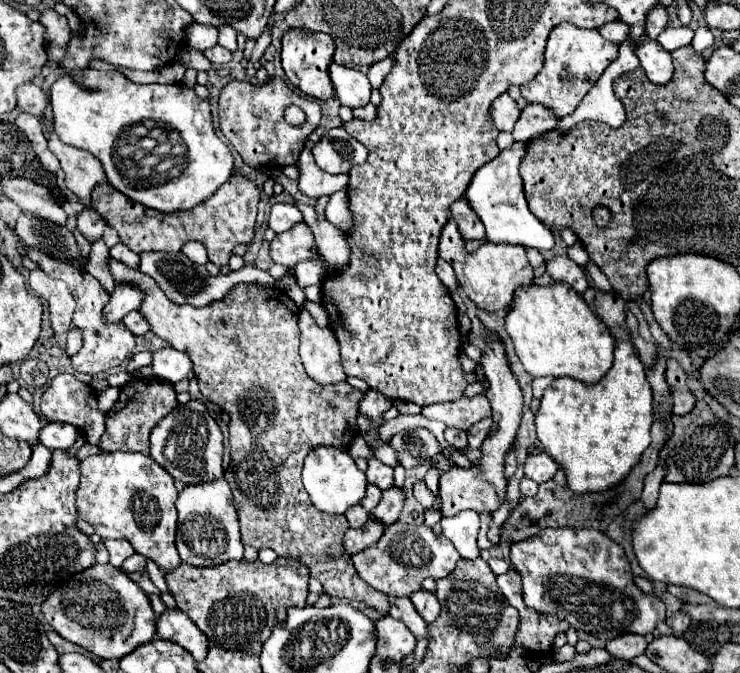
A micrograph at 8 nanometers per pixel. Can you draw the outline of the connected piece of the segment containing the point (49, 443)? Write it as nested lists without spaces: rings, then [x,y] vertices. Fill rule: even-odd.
[[[47,424],[39,434],[39,442],[47,448],[65,448],[69,450],[77,442],[79,430],[71,424]]]

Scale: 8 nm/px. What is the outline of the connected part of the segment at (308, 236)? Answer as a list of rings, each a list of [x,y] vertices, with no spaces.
[[[295,224],[295,228],[277,234],[271,242],[271,258],[277,264],[283,266],[295,266],[297,262],[303,262],[307,258],[317,256],[317,246],[313,240],[311,228],[303,224]]]

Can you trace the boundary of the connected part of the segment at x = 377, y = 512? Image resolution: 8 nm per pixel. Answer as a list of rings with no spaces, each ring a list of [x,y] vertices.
[[[393,486],[393,488],[383,492],[381,504],[371,514],[373,514],[373,518],[377,518],[385,526],[389,526],[389,524],[393,524],[399,518],[401,510],[403,510],[403,504],[405,504],[405,492],[403,492],[403,488]]]

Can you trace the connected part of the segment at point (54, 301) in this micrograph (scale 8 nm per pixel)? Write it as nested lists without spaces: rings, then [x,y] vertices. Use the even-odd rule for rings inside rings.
[[[35,270],[29,274],[29,286],[35,290],[41,298],[49,302],[49,314],[51,314],[51,326],[55,334],[65,334],[71,330],[71,316],[75,310],[75,300],[63,284],[63,280],[49,278],[43,270]]]

